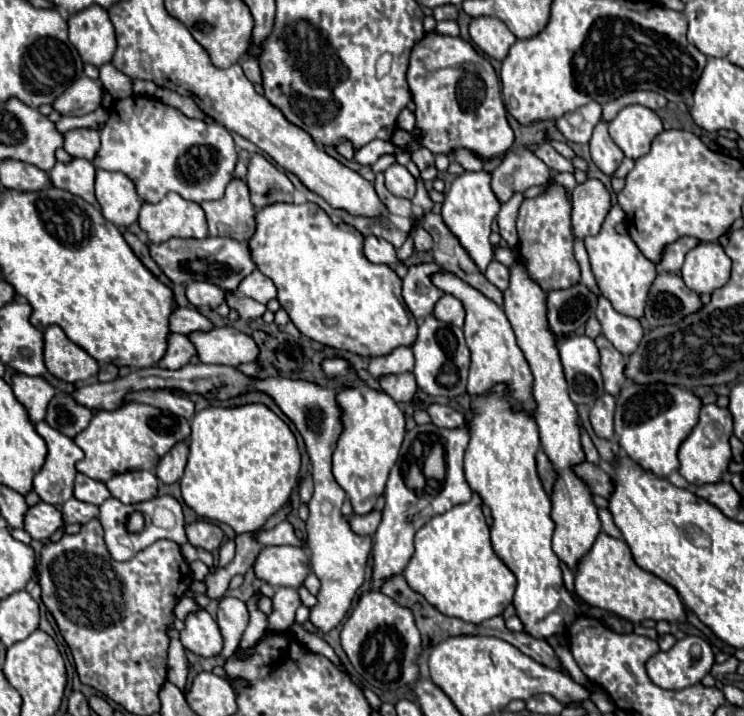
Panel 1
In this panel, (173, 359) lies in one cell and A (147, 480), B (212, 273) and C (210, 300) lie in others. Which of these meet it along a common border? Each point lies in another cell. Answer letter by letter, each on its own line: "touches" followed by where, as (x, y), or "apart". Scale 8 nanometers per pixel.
A: apart
B: apart
C: apart

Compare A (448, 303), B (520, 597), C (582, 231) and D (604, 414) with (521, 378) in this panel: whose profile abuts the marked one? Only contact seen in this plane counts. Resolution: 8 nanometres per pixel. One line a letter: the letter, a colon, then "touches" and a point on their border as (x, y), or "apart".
A: touches (462, 303)
B: touches (491, 391)
C: apart
D: apart

